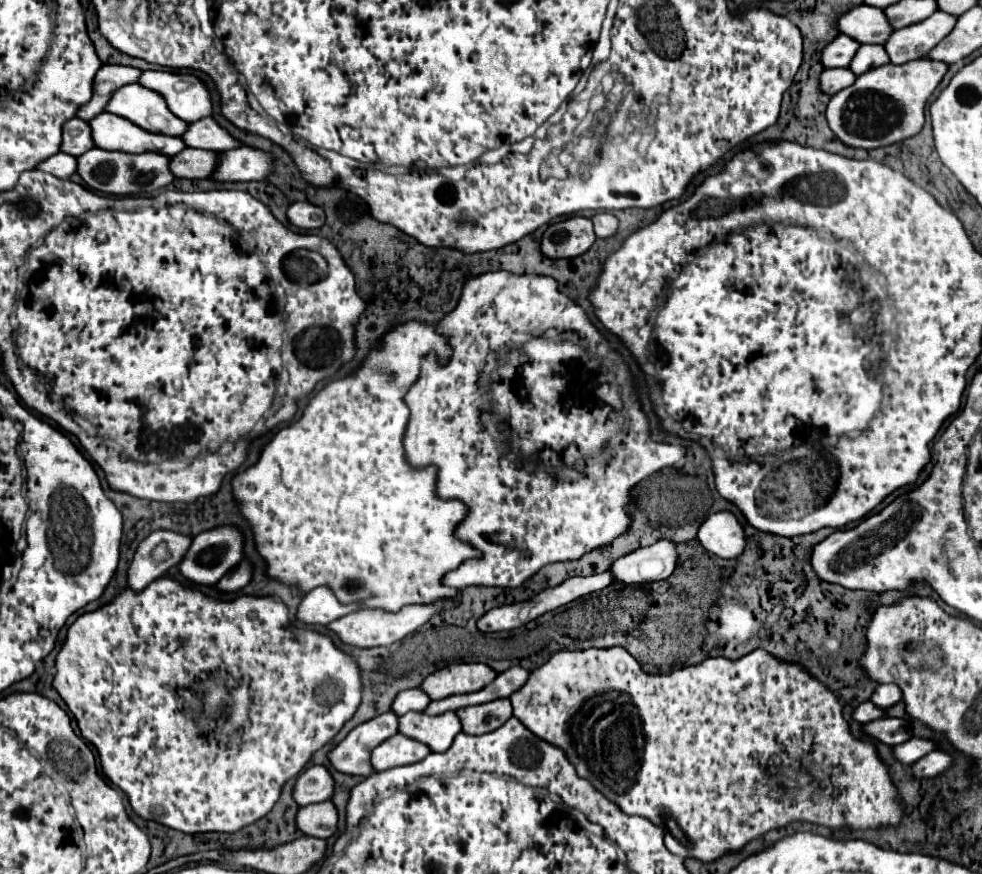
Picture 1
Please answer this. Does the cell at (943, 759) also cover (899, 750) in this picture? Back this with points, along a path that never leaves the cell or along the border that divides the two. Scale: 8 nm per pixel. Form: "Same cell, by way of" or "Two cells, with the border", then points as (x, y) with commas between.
Two cells, with the border (910, 767), (913, 764), (916, 764), (922, 757), (928, 755), (928, 753), (931, 753), (932, 751), (935, 751), (937, 748), (940, 747)

